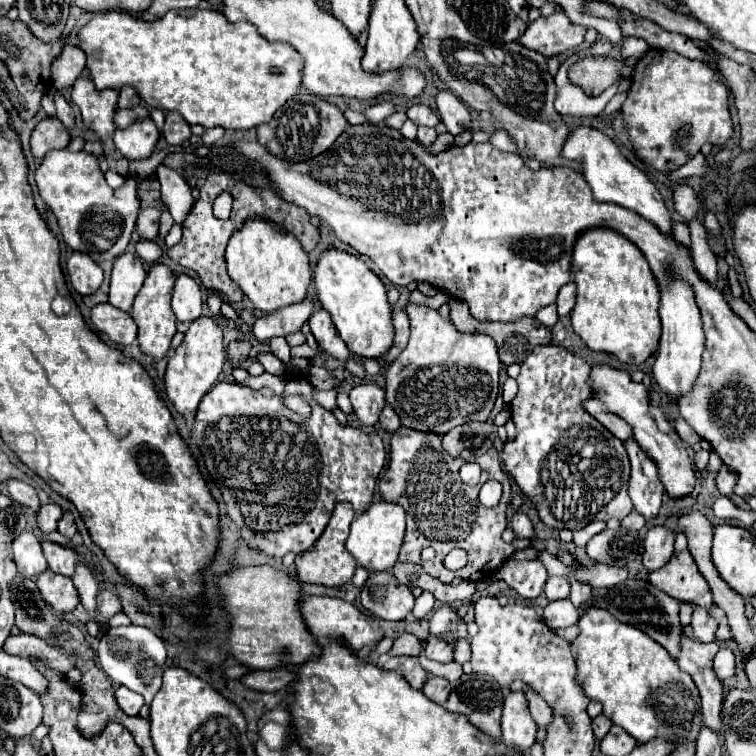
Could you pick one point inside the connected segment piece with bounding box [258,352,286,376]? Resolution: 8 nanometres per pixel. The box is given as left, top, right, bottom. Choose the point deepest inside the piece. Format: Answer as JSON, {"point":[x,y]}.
{"point":[269,361]}

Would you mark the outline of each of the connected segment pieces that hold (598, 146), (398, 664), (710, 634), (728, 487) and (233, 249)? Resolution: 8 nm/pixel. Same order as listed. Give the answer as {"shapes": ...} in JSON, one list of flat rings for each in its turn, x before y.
{"shapes":[[[588,126,570,128,570,134,562,146,562,158,582,166,582,176,592,188,592,194,598,202,614,202,618,206,634,210,636,214,656,224,664,234,672,234,670,216,658,188,646,178,642,170,638,170,620,154,612,138,608,138,604,132,600,132,598,128,588,128]],[[400,656,400,658,388,658,384,664,386,670,398,670,402,672,402,676,408,680,408,684,416,690,422,690,422,686,428,680,428,672,420,666,420,660,414,656]],[[694,610,692,616,692,638,698,642,714,642,714,632,716,632,716,622,708,616,706,610]],[[722,466,716,478,716,486,720,490,720,494,724,496,732,496,734,494,734,486,736,486,736,472,732,472,730,468]],[[250,218,242,230,234,232,226,248,226,268,230,278,242,288,254,308,270,314,278,308,300,304,312,282,308,254,288,232,280,232,268,220]]]}

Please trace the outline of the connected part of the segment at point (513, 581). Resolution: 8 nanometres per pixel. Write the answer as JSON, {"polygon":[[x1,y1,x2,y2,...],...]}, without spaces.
{"polygon":[[526,560,526,562,506,562,500,572,496,572,496,578,506,580,506,584,516,590,526,600,536,600,544,584,548,580,548,572,538,560]]}

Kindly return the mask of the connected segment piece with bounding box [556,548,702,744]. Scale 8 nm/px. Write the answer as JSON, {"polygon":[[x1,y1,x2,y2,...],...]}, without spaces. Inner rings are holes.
{"polygon":[[560,548,556,558,568,568,566,578,572,586,570,600,574,602,576,610,580,610,578,606,586,606,586,612,578,622,580,634,570,644,578,664,576,680,584,694,590,700,600,702,604,706,602,714,616,726,622,726,638,744,646,744,658,736,670,742,698,740,702,730,702,706,692,676,682,672,660,644,654,644,654,640,642,636,642,632,630,628,630,624,622,624,610,612,592,604,592,586,574,576,582,564,574,554]]}

